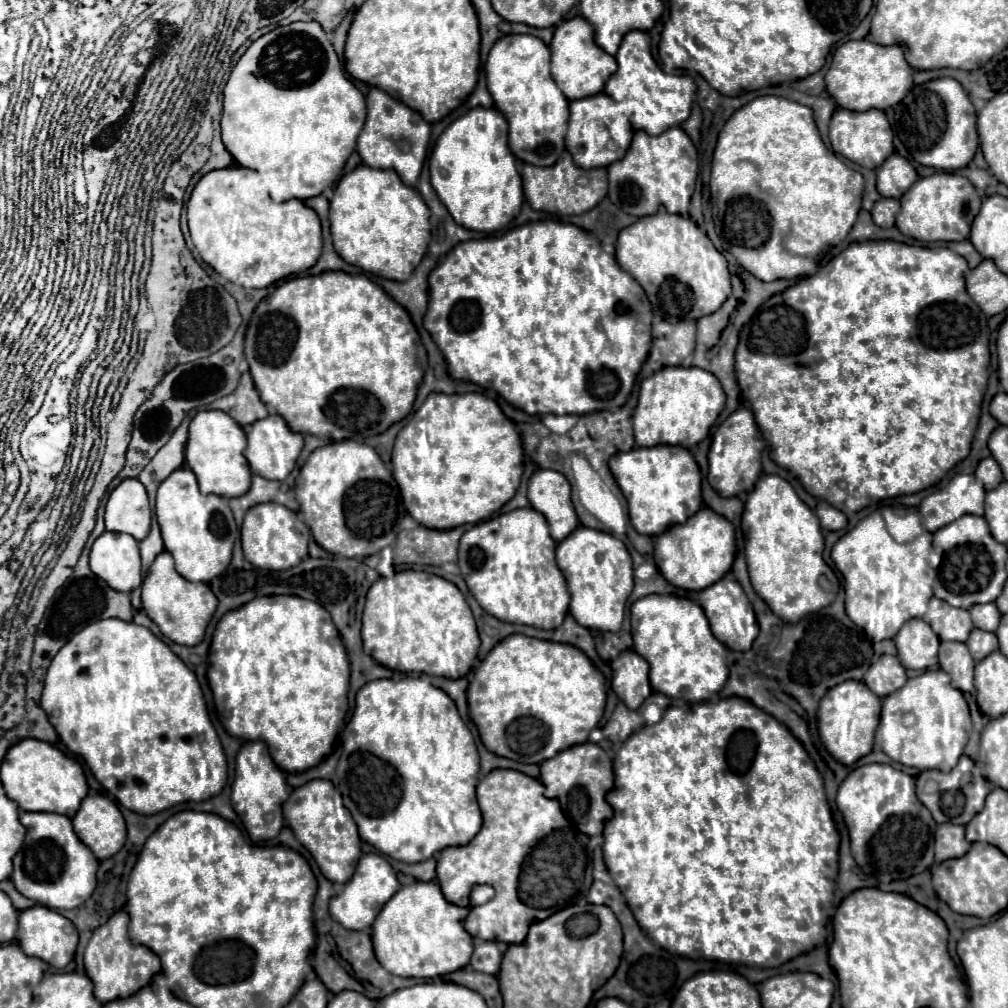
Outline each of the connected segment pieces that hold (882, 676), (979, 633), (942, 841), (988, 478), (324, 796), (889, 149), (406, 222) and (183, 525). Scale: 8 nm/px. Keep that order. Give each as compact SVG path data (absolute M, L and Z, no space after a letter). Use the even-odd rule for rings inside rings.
M880 656L880 660L874 662L864 674L864 684L872 688L876 696L884 698L904 686L906 678L906 670L900 664L898 656Z
M974 628L972 634L968 636L966 640L966 646L972 654L972 658L976 662L980 662L982 658L986 658L990 652L998 650L998 638L994 632L986 632L986 630L980 630L980 628Z
M946 822L944 826L938 826L936 834L936 864L950 860L950 858L960 858L970 850L970 842L964 838L964 826L956 826Z
M984 458L978 468L976 468L976 478L980 478L984 482L986 490L994 490L1004 478L1000 474L1000 466L996 464L994 458Z
M312 780L300 790L294 790L294 796L284 802L283 815L288 826L294 830L298 842L314 856L320 872L330 882L348 882L356 862L360 858L360 836L356 824L343 805L340 791L328 780Z
M838 108L830 120L830 144L836 154L872 170L880 168L882 162L894 152L892 128L882 110L852 112Z
M364 164L344 174L336 184L334 198L330 200L330 224L334 248L348 264L390 280L408 280L430 242L430 210L418 190L406 186L394 170L376 170Z
M190 468L174 470L158 488L156 518L162 530L164 548L176 560L176 572L190 582L210 582L226 570L232 558L232 546L238 536L228 500L216 494L202 494Z

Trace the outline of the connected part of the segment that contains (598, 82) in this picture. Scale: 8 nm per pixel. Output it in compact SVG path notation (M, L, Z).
M574 16L570 20L560 22L554 30L550 50L552 50L552 78L568 100L602 92L610 74L616 72L614 56L596 46L592 24L584 16Z

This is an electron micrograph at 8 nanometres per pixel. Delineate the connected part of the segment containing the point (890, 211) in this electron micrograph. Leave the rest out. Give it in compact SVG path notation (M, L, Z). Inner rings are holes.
M880 198L874 208L872 208L872 220L880 226L880 228L890 228L894 226L894 218L900 210L900 202L894 198Z

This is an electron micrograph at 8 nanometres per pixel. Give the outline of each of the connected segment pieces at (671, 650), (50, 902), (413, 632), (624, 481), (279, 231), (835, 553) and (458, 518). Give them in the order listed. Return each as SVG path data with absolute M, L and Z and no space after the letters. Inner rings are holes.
M648 594L630 608L634 650L650 664L650 684L656 692L686 702L706 702L718 694L728 678L726 646L710 632L704 610L678 596Z
M22 810L20 822L26 828L26 840L14 858L14 872L10 876L16 890L36 904L54 910L70 910L84 904L96 888L98 858L76 838L70 818L64 818L64 814Z
M402 570L396 572L392 578L378 578L370 586L362 614L362 640L364 640L364 652L390 670L424 672L430 676L444 676L444 678L466 676L474 666L480 648L480 638L472 610L466 604L462 592L456 588L456 584L436 574L420 570Z
M658 444L652 448L634 448L614 454L610 458L610 470L628 502L630 522L640 534L656 536L668 530L672 524L686 522L696 510L702 508L700 470L684 446Z
M228 166L204 174L186 204L190 236L204 262L208 262L222 278L244 288L266 288L290 274L300 274L312 268L322 252L322 228L318 214L296 198L276 202L270 196L272 190L268 189L266 194L264 188L256 170Z
M881 507L868 514L834 544L830 554L844 578L846 614L872 642L894 638L906 620L922 618L928 612L930 600L936 598L930 582L939 579L942 564L942 551L933 545L934 532L922 530L922 534L908 544L894 542L884 526L884 508L896 514L892 507Z
M478 392L447 395L432 393L398 432L392 450L392 472L400 486L402 502L412 518L434 530L448 530L462 524L488 520L518 490L523 473L523 447L516 424L508 420L500 406Z

